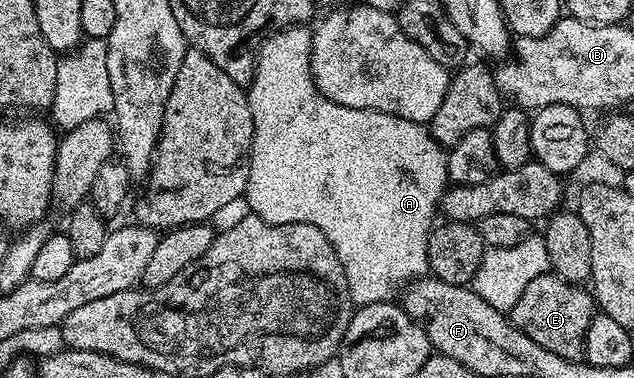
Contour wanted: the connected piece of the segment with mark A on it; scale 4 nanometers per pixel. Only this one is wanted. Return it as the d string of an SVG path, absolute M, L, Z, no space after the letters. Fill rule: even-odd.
M293 26L273 31L261 43L256 53L256 69L251 84L246 88L250 102L250 114L254 122L252 135L252 157L250 158L250 174L248 175L248 191L246 201L253 213L261 216L270 224L309 223L316 226L329 239L330 246L338 256L338 261L345 271L349 288L349 298L353 305L382 304L393 299L392 296L401 291L409 282L420 279L428 272L428 235L432 232L434 221L438 216L440 198L444 189L449 187L448 153L438 143L425 125L410 122L406 118L398 118L394 114L375 112L374 110L358 110L350 106L342 106L327 98L317 90L312 77L312 32L304 26Z

